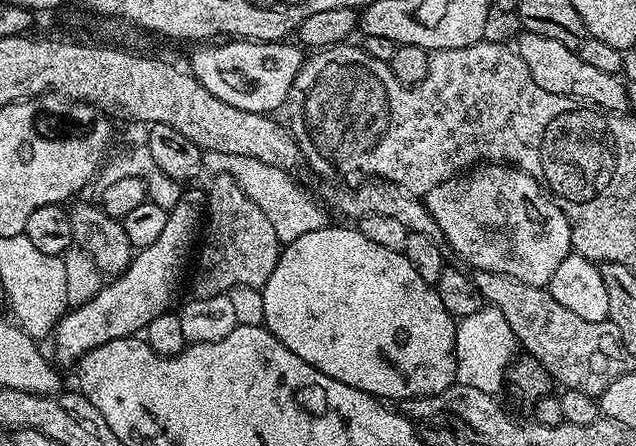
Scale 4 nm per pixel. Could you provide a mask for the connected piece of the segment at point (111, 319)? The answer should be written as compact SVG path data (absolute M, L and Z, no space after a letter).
M196 188L185 189L188 191L173 206L167 207L165 228L158 240L154 240L154 244L136 250L132 263L123 273L105 281L99 292L86 300L86 304L71 307L57 323L55 330L51 332L50 342L56 345L55 361L61 367L75 367L80 359L102 344L139 335L148 327L150 320L169 313L177 305L180 285L183 282L185 285L186 282L184 269L187 266L189 269L208 209L205 191L192 189Z

